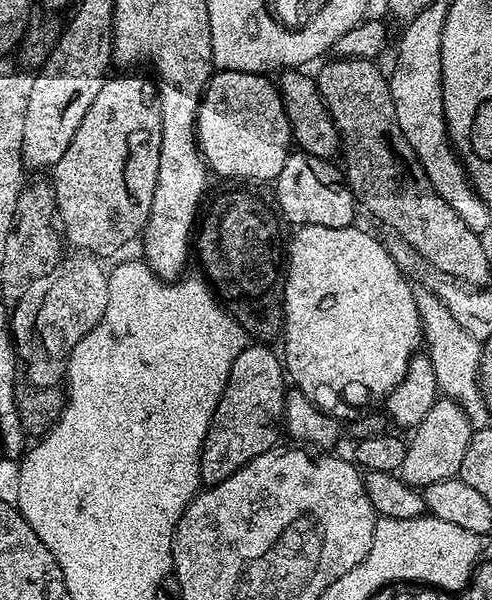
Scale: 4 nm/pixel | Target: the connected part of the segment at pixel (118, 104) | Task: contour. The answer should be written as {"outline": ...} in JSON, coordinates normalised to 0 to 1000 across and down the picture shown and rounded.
{"outline":[[[220,125],[199,152],[197,163],[173,188],[157,223],[138,250],[108,278],[108,308],[118,340],[116,367],[132,400],[152,417],[175,417],[195,428],[226,427],[242,420],[264,400],[280,402],[303,370],[311,323],[319,310],[319,283],[327,270],[327,183],[321,158],[299,152],[311,140],[291,127]]]}

